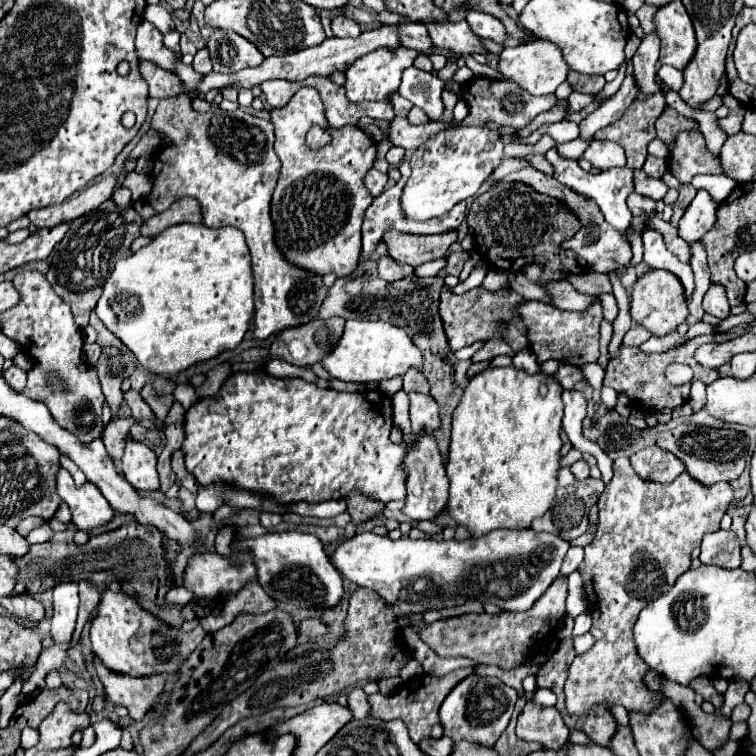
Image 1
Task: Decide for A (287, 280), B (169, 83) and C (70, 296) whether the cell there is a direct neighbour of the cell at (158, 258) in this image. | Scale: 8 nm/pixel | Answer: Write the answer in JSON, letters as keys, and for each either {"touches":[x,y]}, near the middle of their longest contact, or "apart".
{"A":{"touches":[249,259]},"B":"apart","C":{"touches":[108,277]}}

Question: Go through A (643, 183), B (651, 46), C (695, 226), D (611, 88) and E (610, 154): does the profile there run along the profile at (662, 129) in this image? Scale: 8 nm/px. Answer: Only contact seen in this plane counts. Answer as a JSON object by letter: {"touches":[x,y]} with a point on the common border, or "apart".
{"A":"apart","B":"apart","C":"apart","D":"apart","E":"apart"}

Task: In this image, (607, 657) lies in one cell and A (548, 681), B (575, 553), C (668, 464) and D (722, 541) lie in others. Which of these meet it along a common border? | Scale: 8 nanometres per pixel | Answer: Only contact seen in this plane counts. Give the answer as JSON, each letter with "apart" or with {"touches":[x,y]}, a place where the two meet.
{"A":{"touches":[567,674]},"B":{"touches":[582,559]},"C":{"touches":[647,478]},"D":{"touches":[705,534]}}

